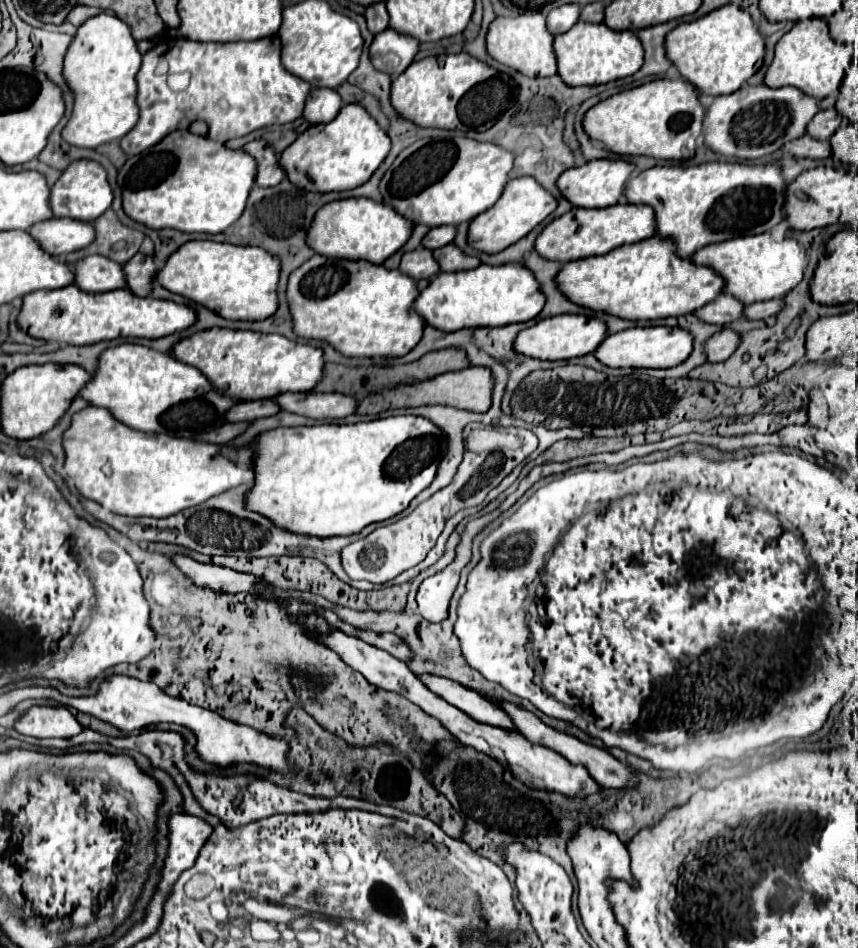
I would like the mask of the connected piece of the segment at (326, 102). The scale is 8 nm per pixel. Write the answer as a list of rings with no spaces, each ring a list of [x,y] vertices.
[[[311,89],[305,109],[303,109],[303,119],[307,123],[329,123],[337,117],[341,109],[341,97],[333,89]]]

